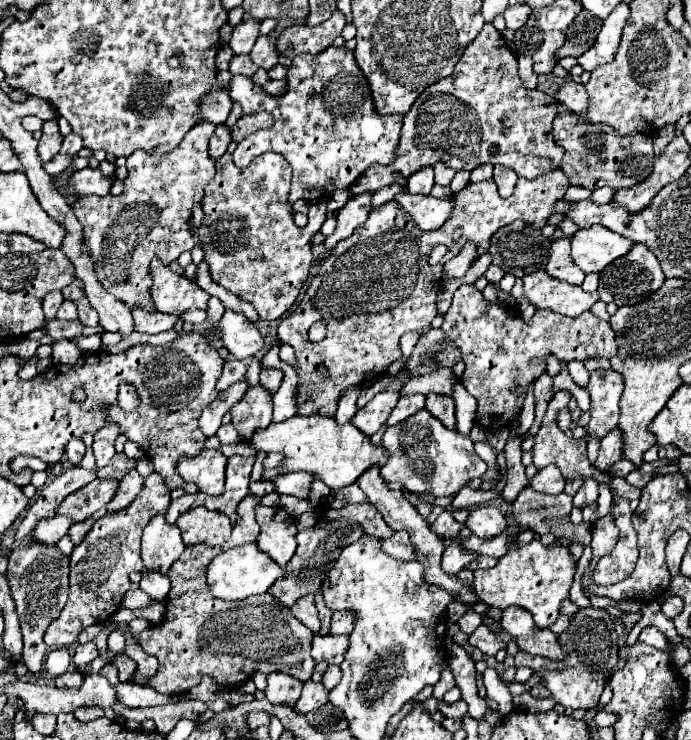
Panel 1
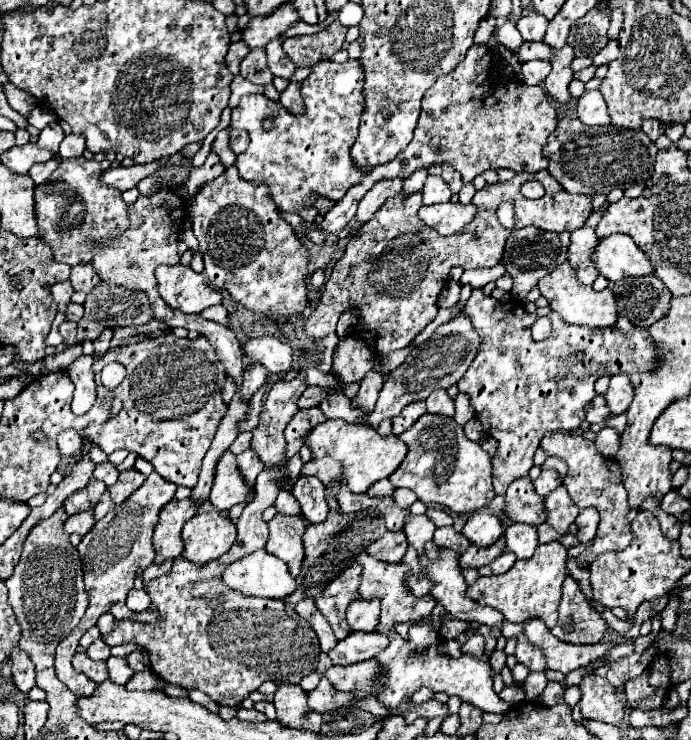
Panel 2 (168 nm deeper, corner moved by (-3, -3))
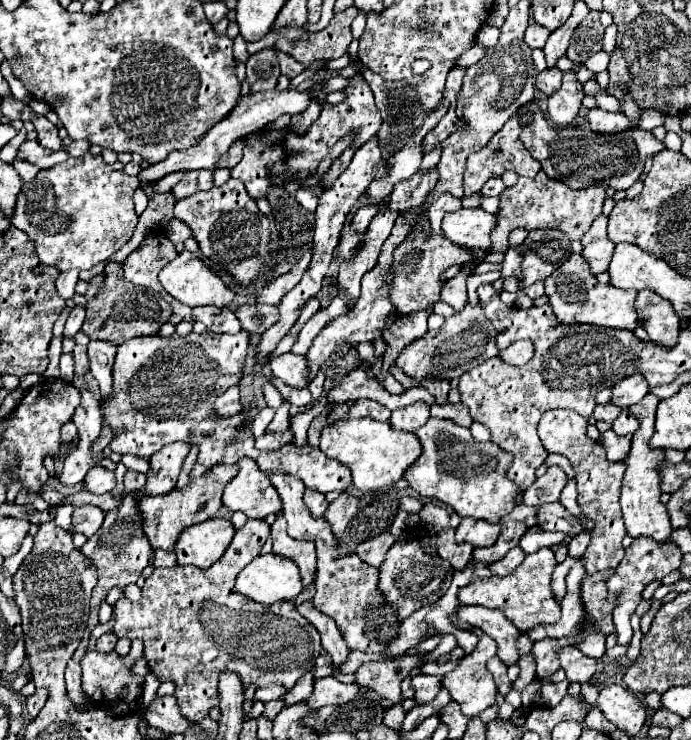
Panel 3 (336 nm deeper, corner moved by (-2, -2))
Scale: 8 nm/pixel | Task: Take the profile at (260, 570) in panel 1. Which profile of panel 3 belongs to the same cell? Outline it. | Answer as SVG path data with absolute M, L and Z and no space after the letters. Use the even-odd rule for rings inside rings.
M265 554L241 570L235 588L247 598L271 606L281 600L295 600L303 592L303 582L293 560Z

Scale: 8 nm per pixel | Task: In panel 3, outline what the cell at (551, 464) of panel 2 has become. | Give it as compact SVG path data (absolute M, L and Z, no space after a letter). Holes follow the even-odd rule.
M575 479L568 480L565 488L562 490L559 501L574 516L583 515L577 503L577 486Z

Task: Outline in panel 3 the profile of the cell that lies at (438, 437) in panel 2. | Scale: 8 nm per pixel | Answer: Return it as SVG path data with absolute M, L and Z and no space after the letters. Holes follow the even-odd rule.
M429 418L415 434L421 440L423 454L407 470L405 480L419 496L437 498L451 506L459 516L475 516L493 524L523 502L523 490L507 478L513 456L499 450L495 442L475 442L467 428L437 418Z

